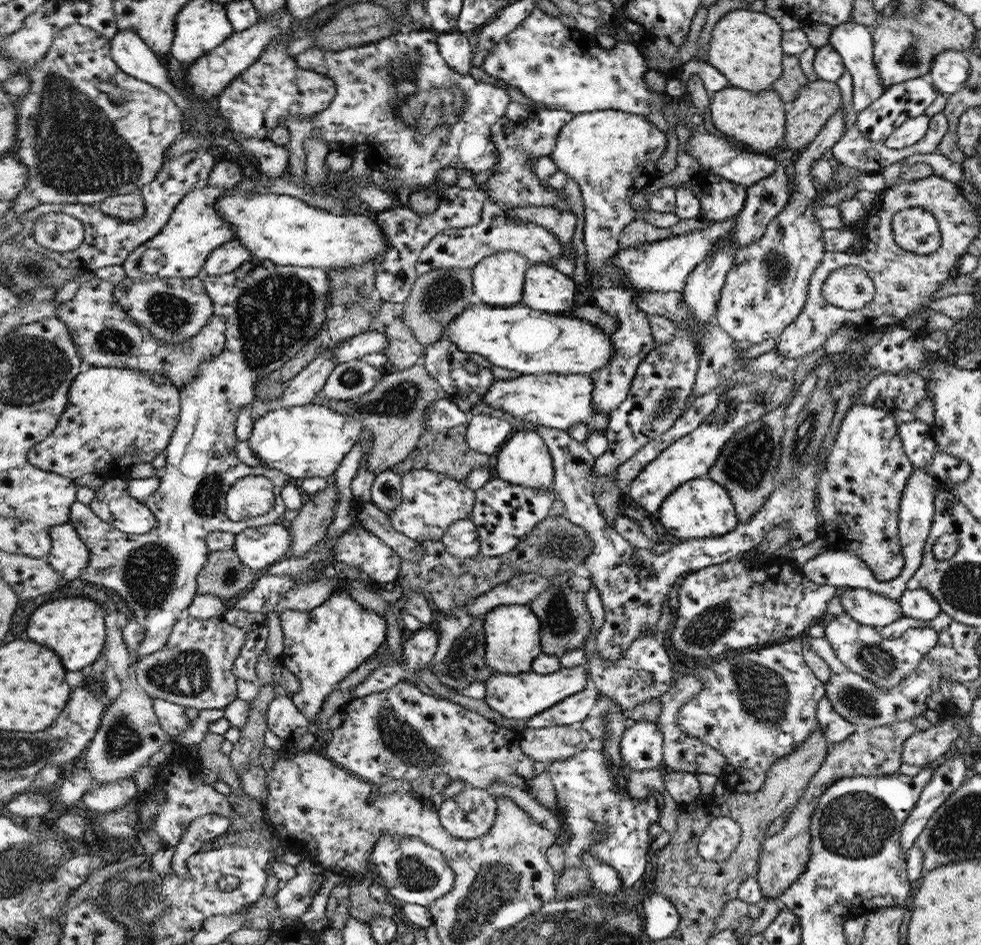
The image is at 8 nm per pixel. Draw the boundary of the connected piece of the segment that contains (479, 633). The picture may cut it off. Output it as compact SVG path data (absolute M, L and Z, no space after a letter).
M484 616L472 623L466 633L458 637L443 663L431 665L434 676L442 684L453 689L467 688L472 682L484 682L489 676L496 674L486 664L484 633Z

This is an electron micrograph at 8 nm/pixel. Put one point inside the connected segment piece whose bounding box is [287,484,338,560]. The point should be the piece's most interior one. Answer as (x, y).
(310, 525)

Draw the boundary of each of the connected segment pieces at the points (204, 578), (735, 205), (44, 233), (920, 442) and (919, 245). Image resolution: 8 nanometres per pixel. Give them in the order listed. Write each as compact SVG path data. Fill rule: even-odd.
M236 548L211 553L209 564L199 576L198 594L213 594L228 606L250 592L263 572L252 571L242 560Z
M716 173L704 174L690 183L691 191L699 200L702 217L712 222L735 218L746 206L747 188Z
M52 211L38 222L35 237L46 248L72 252L85 243L87 230L82 220L67 212Z
M914 419L912 422L899 423L899 436L903 436L904 448L916 468L925 466L935 453L937 444L933 437L932 426Z
M918 206L896 213L891 227L896 244L916 254L932 254L942 242L934 215Z

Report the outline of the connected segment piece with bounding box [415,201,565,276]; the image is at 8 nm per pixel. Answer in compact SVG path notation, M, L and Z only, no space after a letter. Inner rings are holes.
M488 201L482 205L480 220L476 225L446 228L435 234L426 248L422 249L415 269L418 276L441 268L472 269L487 256L506 251L517 252L532 263L553 264L558 257L565 255L565 246L547 228L533 222L509 220L506 209Z

